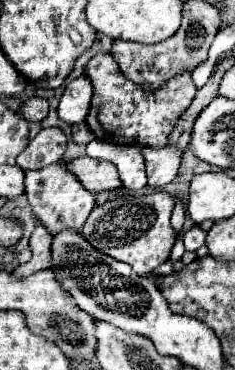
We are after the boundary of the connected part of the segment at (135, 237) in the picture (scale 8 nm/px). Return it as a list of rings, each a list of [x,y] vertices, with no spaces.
[[[166,191],[156,193],[130,193],[118,199],[112,199],[104,205],[96,205],[84,227],[82,237],[98,251],[128,263],[134,273],[144,275],[164,261],[168,261],[174,241],[178,239],[178,233],[170,225],[170,215],[174,209],[174,197]]]

